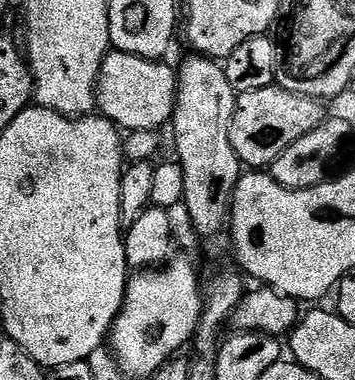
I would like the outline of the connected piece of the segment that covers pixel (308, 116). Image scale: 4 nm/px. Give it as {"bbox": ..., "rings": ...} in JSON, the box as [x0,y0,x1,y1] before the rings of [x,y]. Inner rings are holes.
{"bbox":[231,83,325,171],"rings":[[[278,83],[261,87],[261,91],[249,91],[235,98],[233,123],[231,124],[231,142],[233,151],[237,151],[240,161],[251,171],[266,170],[301,135],[309,135],[325,119],[324,102],[318,97],[297,95],[285,91]]]}

